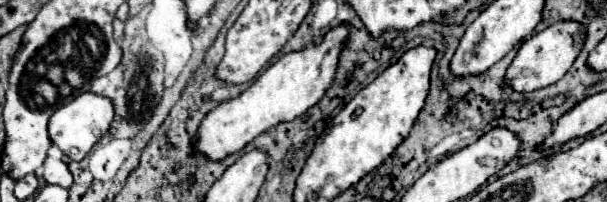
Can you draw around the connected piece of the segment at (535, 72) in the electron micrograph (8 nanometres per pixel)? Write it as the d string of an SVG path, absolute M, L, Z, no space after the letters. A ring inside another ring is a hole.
M556 23L536 33L534 37L526 39L520 45L514 61L506 71L504 83L516 93L530 93L544 89L564 77L564 73L572 67L576 55L580 53L582 45L584 45L584 27L580 27L580 23Z

